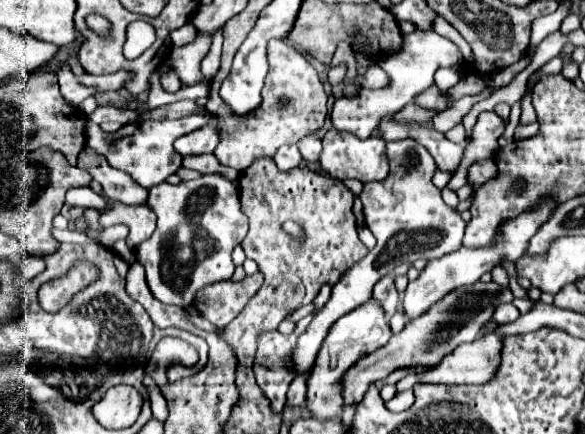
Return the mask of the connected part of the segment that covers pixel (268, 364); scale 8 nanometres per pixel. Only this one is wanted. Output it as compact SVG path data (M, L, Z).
M310 314L301 319L291 335L281 335L279 331L271 331L259 337L259 349L253 373L257 385L261 385L265 397L271 401L271 411L275 415L281 413L287 401L287 389L293 381L291 373L287 373L287 365L291 365L291 349L295 349L299 335L305 333L313 316Z

